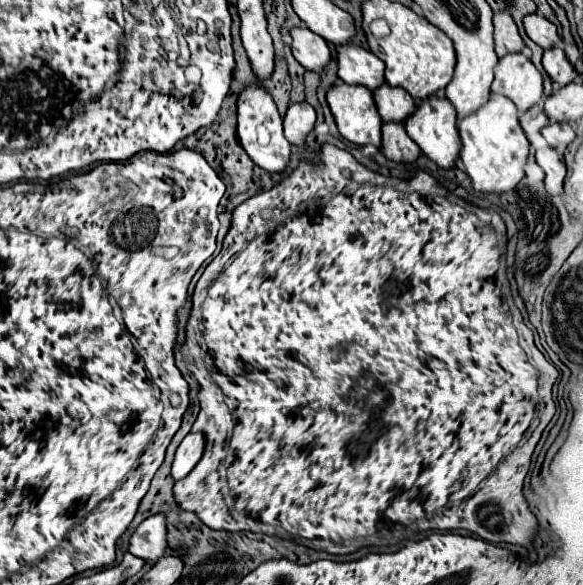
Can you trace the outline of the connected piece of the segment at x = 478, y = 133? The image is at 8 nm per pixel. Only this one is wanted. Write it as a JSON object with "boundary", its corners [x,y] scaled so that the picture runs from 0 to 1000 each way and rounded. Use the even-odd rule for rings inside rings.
{"boundary":[[[840,159],[840,169],[820,190],[789,200],[786,231],[792,241],[789,268],[816,326],[864,330],[882,323],[899,303],[899,282],[906,275],[906,238],[889,210],[889,186],[871,166]]]}

